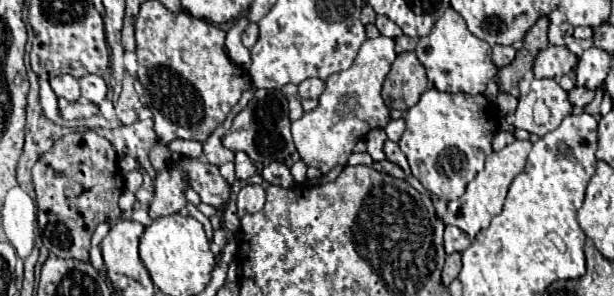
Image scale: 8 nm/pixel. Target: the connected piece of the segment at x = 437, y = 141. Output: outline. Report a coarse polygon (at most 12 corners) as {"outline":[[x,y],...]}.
{"outline":[[429,89],[399,141],[443,201],[483,169],[499,131],[485,95]]}

